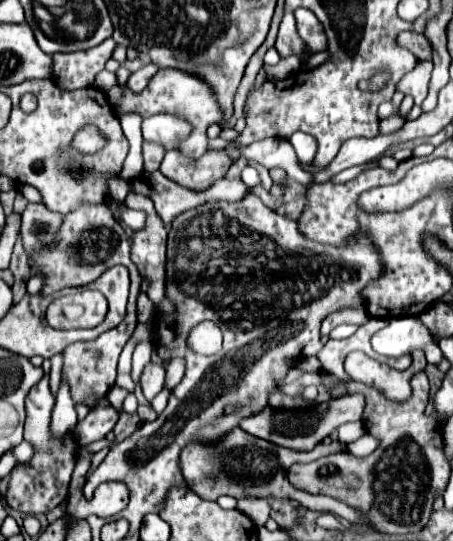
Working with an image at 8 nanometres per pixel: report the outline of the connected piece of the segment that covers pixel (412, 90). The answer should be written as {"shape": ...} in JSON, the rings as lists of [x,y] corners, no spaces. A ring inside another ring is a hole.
{"shape":[[[418,61],[418,65],[400,79],[398,89],[404,91],[406,95],[412,95],[416,105],[422,105],[422,101],[426,99],[426,93],[428,93],[432,69],[434,69],[432,61]]]}

